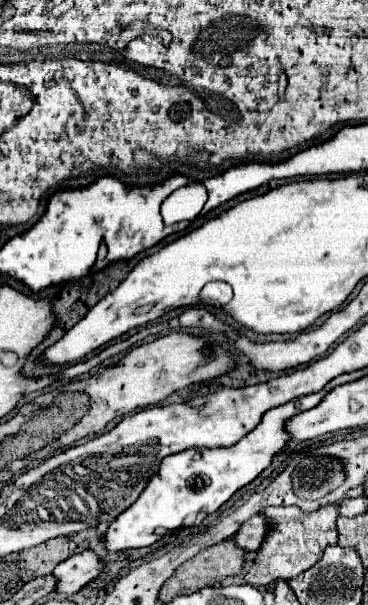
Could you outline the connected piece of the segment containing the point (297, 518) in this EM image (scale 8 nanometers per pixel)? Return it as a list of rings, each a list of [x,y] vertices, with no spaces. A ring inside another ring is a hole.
[[[327,504],[311,516],[301,514],[301,510],[295,506],[267,508],[267,510],[263,510],[263,514],[271,518],[273,528],[267,534],[267,538],[265,538],[265,542],[257,554],[255,564],[245,574],[245,582],[251,586],[269,586],[275,580],[293,580],[301,572],[305,572],[313,564],[317,564],[327,546],[337,544],[337,530],[335,530],[337,510],[335,510],[335,504]]]

